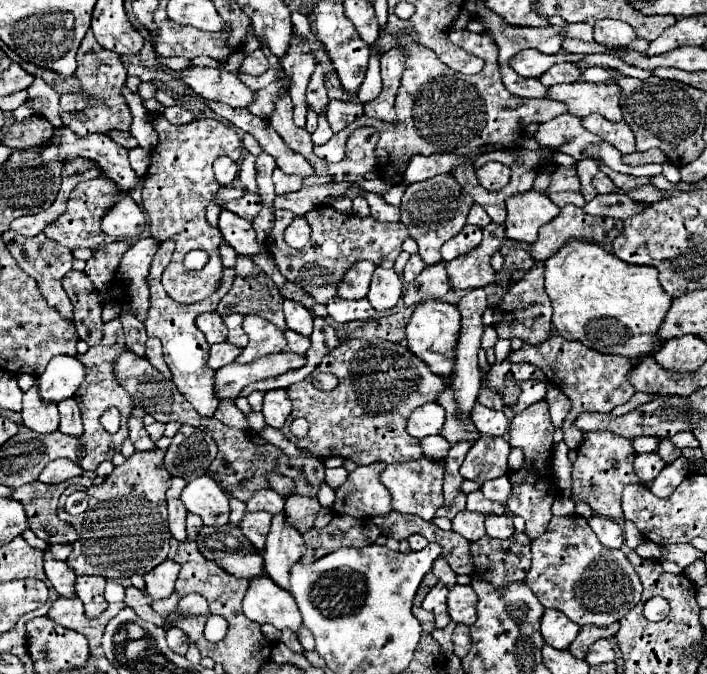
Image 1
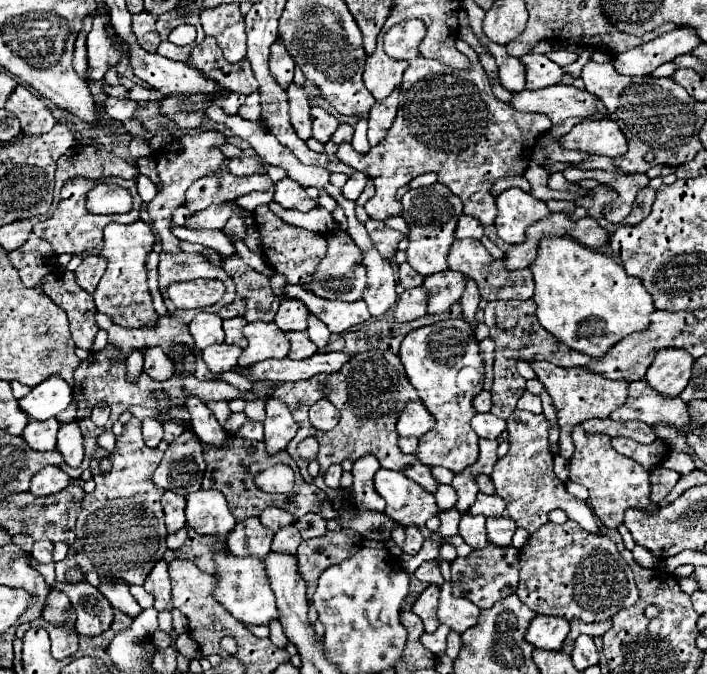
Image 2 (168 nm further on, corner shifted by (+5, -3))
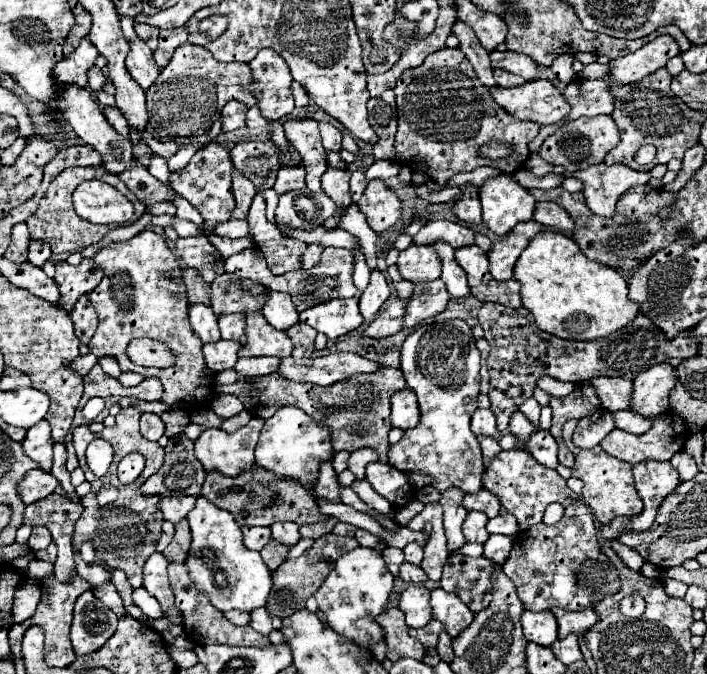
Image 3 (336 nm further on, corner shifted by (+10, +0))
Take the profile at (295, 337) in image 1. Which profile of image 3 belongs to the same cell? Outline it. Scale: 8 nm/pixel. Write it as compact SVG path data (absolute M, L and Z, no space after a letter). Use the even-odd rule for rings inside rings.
M297 322L285 334L295 344L295 350L293 350L293 356L295 358L309 358L311 356L311 352L315 350L315 336L317 336L317 332L313 328L309 328L307 324Z

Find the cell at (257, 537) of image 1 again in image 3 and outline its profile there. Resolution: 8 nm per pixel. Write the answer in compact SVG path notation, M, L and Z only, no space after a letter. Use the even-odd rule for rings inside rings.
M245 526L243 528L243 542L249 550L261 550L269 540L271 540L269 528L259 528L259 526Z

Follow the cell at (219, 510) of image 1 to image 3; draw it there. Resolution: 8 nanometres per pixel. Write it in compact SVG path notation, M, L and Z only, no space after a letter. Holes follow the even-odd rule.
M199 496L187 520L191 526L191 548L185 566L195 588L203 592L221 612L251 612L259 606L265 606L267 596L271 592L271 572L265 568L265 562L261 560L259 552L245 548L241 528L237 526L233 514L223 512L207 498Z

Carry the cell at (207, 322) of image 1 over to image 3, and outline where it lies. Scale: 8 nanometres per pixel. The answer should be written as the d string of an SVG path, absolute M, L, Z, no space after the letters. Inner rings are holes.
M195 304L189 306L189 322L195 334L201 338L201 342L217 342L221 340L219 326L217 326L217 316L213 310L205 304Z

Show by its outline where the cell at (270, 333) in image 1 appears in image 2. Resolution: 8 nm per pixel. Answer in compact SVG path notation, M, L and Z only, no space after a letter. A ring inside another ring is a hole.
M262 321L248 323L244 327L244 337L248 339L248 347L238 357L240 367L248 367L272 357L282 359L288 355L290 343L276 323L262 323Z

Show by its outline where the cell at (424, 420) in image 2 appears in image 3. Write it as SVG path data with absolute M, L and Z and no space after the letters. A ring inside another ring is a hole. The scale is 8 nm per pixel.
M405 386L403 390L391 396L391 424L401 430L415 428L419 422L419 404L415 392Z

